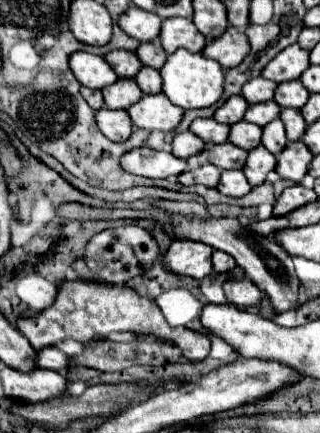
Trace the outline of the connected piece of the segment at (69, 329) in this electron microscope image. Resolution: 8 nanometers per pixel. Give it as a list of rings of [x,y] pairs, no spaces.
[[[65,280],[59,284],[57,290],[57,298],[55,302],[45,308],[43,312],[39,312],[37,316],[31,318],[19,318],[17,320],[17,328],[23,336],[27,336],[27,340],[31,342],[31,346],[35,350],[45,348],[45,346],[53,346],[59,340],[65,338],[73,338],[77,342],[93,342],[97,334],[107,336],[111,332],[135,332],[135,334],[153,334],[157,338],[163,340],[171,340],[175,342],[175,346],[181,348],[183,356],[189,362],[201,362],[209,356],[209,348],[211,342],[207,336],[197,334],[189,328],[171,328],[167,324],[167,320],[163,318],[159,306],[137,294],[133,288],[129,286],[115,286],[115,284],[105,284],[105,282],[87,282],[87,280]]]

